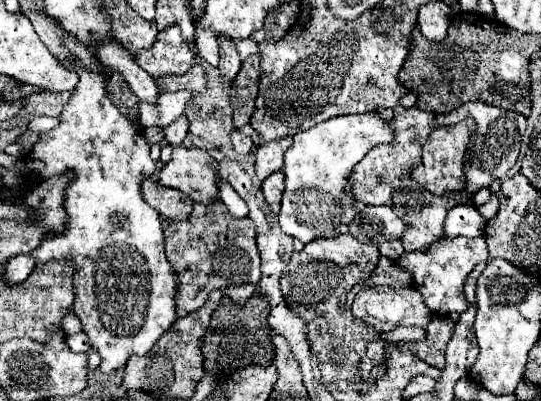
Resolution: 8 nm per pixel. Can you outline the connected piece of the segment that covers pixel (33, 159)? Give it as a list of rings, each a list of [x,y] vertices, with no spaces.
[[[65,64],[65,68],[69,70],[75,70],[79,74],[79,84],[75,86],[65,110],[61,112],[59,116],[59,126],[49,130],[49,132],[43,132],[39,134],[39,140],[35,142],[35,146],[31,148],[31,152],[25,156],[25,166],[27,166],[27,174],[31,180],[35,182],[45,182],[47,178],[51,178],[53,174],[63,174],[67,176],[69,172],[73,172],[73,182],[65,188],[65,202],[63,202],[63,208],[67,212],[67,224],[65,224],[65,230],[55,234],[55,236],[43,236],[41,244],[33,250],[33,260],[37,264],[45,264],[49,260],[69,260],[75,268],[73,272],[73,294],[75,294],[75,300],[73,300],[73,312],[75,316],[81,320],[83,324],[83,332],[89,336],[89,342],[91,342],[91,348],[95,348],[101,356],[101,364],[99,364],[99,370],[103,374],[113,374],[115,370],[127,366],[129,358],[131,356],[143,356],[147,354],[153,344],[169,330],[173,330],[175,322],[177,322],[177,302],[175,302],[175,296],[177,296],[177,276],[173,274],[173,266],[171,262],[167,260],[167,254],[165,254],[165,238],[163,238],[163,224],[161,224],[161,216],[157,214],[157,210],[153,210],[145,200],[143,200],[143,194],[141,194],[141,182],[145,178],[149,178],[151,174],[155,174],[157,166],[155,162],[149,158],[149,144],[143,136],[141,130],[137,130],[119,110],[117,106],[107,98],[107,76],[103,74],[93,74],[89,72],[87,68],[79,68],[75,64]]]

